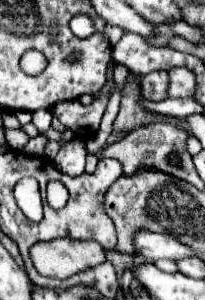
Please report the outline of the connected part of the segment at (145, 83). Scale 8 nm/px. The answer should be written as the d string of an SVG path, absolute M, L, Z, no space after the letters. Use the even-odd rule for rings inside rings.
M164 70L142 76L142 96L148 100L164 100L168 88L168 74Z

